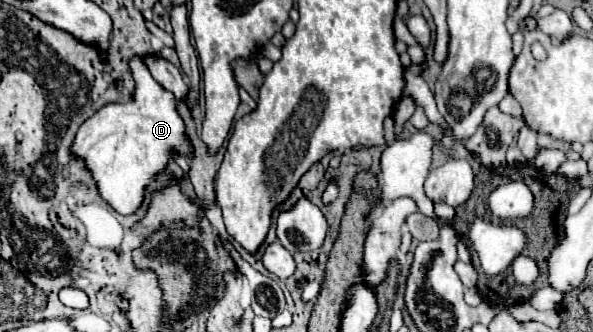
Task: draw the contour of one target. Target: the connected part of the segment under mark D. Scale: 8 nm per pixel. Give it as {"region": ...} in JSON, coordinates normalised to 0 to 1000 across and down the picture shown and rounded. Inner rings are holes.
{"region":[[[221,181],[221,211],[228,217],[228,253],[231,253],[224,313],[177,316],[133,380],[130,410],[120,434],[120,470],[133,476],[143,494],[153,536],[164,548],[167,590],[204,651],[228,645],[241,614],[251,614],[251,584],[255,572],[265,572],[265,542],[282,512],[282,494],[292,476],[292,464],[325,476],[325,434],[312,398],[312,367],[298,337],[295,289],[288,289],[288,277],[282,277],[278,265],[268,265],[255,217],[241,205],[234,181]]]}

